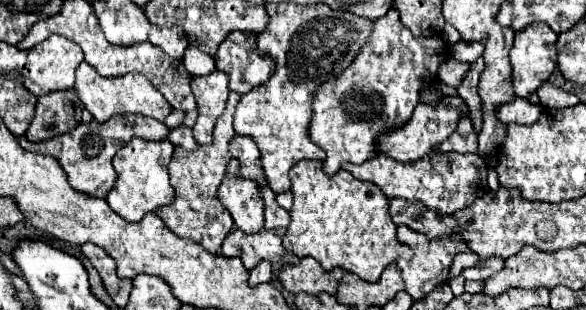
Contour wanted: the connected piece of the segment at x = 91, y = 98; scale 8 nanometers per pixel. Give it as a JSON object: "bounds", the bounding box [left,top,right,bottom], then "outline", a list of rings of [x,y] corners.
{"bounds":[74,62,172,122],"outline":[[[82,62],[76,68],[76,84],[74,90],[84,104],[84,108],[98,120],[110,120],[114,114],[142,114],[148,118],[156,118],[164,122],[164,118],[172,112],[172,106],[166,102],[166,98],[144,78],[142,74],[126,74],[120,78],[104,78],[92,66]]]}

